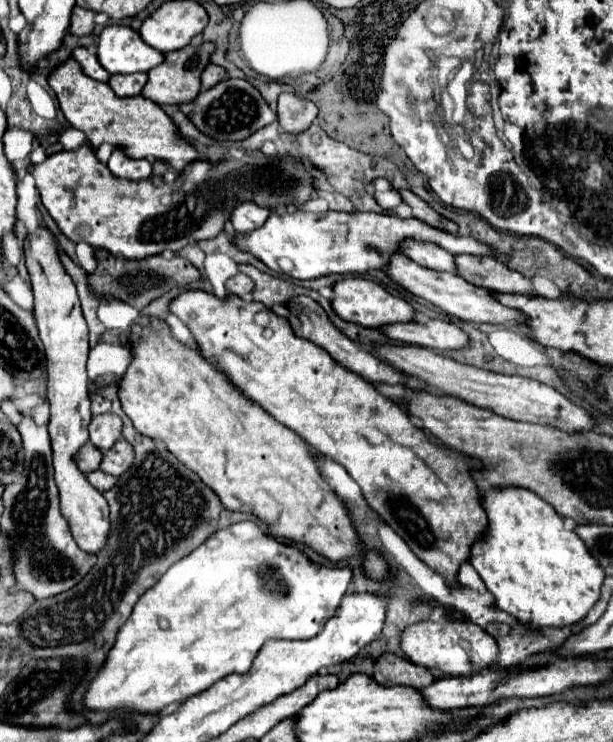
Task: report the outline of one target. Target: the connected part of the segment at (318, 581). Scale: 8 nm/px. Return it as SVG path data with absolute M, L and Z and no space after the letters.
M241 521L235 525L229 525L221 531L217 531L215 535L211 535L203 545L199 545L195 551L191 551L187 557L183 557L179 563L175 563L161 579L159 583L155 583L155 587L151 587L151 591L143 593L139 597L139 603L135 603L135 611L131 613L131 617L127 619L127 623L123 623L123 627L119 627L117 637L115 637L115 645L111 647L111 651L107 653L107 661L103 661L97 669L97 675L89 681L85 693L83 693L83 707L89 711L111 711L111 709L125 709L125 711L137 711L141 715L151 715L151 713L159 713L165 707L169 707L171 703L189 699L201 691L207 691L213 683L217 683L219 679L231 675L231 673L239 673L245 675L257 655L257 651L269 641L269 639L311 639L315 637L323 625L327 623L327 619L331 619L331 615L335 613L335 609L339 607L347 587L351 581L351 571L349 569L329 569L323 565L317 565L313 561L307 559L305 553L295 551L295 547L279 543L275 537L267 535L265 531L261 531L253 521Z

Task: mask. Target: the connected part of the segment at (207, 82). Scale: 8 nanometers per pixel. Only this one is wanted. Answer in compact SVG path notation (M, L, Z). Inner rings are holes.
M211 63L201 75L201 85L203 85L203 89L209 89L209 87L213 87L215 83L219 83L223 79L227 79L227 69L221 67L221 65Z

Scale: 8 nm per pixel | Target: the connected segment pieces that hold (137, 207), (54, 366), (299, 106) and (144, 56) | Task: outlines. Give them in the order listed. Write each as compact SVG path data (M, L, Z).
M83 145L83 147L79 147L77 151L59 151L59 153L53 153L51 157L47 157L47 161L43 161L43 163L39 163L39 165L33 165L31 173L33 173L35 181L37 181L37 189L39 189L39 193L41 193L43 205L47 207L47 211L51 213L51 217L57 221L59 229L61 229L71 241L75 241L75 243L85 241L85 243L89 243L89 245L95 247L95 249L103 247L103 249L111 251L113 255L123 255L123 257L127 257L127 259L143 259L143 257L149 257L149 255L157 255L157 253L161 253L161 251L165 251L165 249L171 249L171 251L177 253L177 251L181 251L185 245L189 245L189 223L191 223L191 243L197 243L197 241L201 241L201 239L213 239L213 237L217 237L217 235L221 233L221 229L225 227L225 223L231 219L233 209L235 209L237 205L241 205L241 203L247 203L247 201L253 201L255 205L267 207L267 209L271 209L271 211L275 211L275 209L279 209L279 207L289 207L289 205L301 209L301 207L317 193L317 187L315 187L315 183L313 183L313 169L315 169L313 165L307 165L303 159L291 157L289 153L287 153L287 155L277 155L277 157L271 157L271 159L269 159L269 157L259 157L259 155L247 151L243 159L227 157L227 159L219 159L219 161L213 161L213 163L211 163L209 159L197 159L197 161L189 163L189 165L185 167L185 171L183 171L175 181L165 181L165 179L161 179L161 183L155 185L153 177L141 179L141 181L129 181L129 179L113 177L113 173L97 159L95 151L93 151L89 145Z
M39 225L29 233L25 241L25 263L31 277L31 287L35 295L35 321L47 355L47 379L51 403L51 449L53 449L53 467L55 483L59 487L61 513L71 527L71 535L77 545L87 553L97 553L107 539L109 531L109 505L105 497L91 487L87 475L77 467L75 453L89 441L89 379L87 379L87 357L89 357L89 329L79 305L77 289L73 279L67 275L61 259L59 247L53 231L45 225Z
M281 93L279 95L279 107L277 107L279 125L291 133L297 135L305 131L317 117L317 107L313 101L303 99L297 93Z
M109 25L101 31L97 57L109 73L147 73L165 59L161 51L143 43L137 31L127 25Z

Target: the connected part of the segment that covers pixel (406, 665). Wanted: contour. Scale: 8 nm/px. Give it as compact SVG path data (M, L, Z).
M383 653L375 659L373 679L381 685L409 685L415 689L427 687L435 681L431 671L425 667L415 667L415 663L399 659L393 653Z

